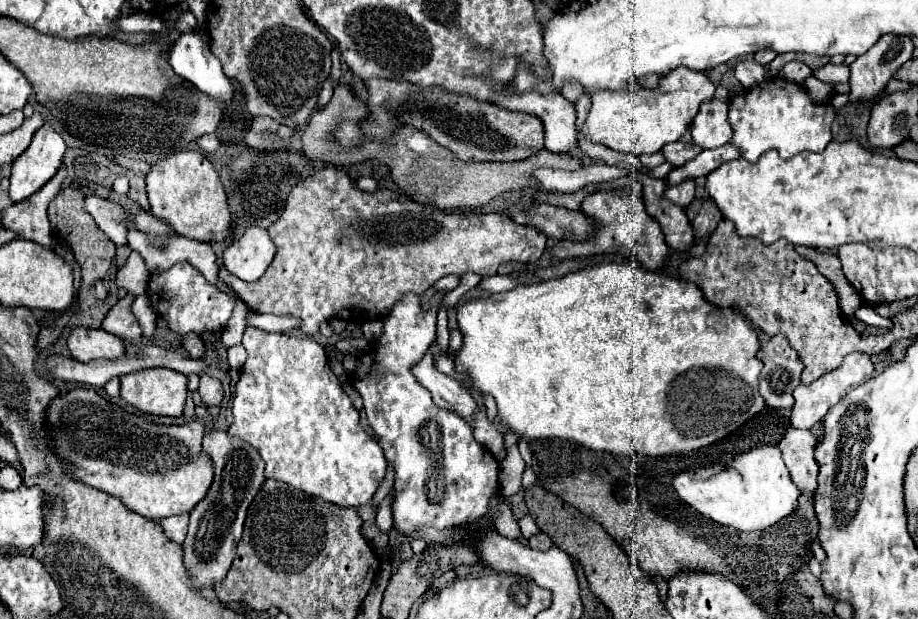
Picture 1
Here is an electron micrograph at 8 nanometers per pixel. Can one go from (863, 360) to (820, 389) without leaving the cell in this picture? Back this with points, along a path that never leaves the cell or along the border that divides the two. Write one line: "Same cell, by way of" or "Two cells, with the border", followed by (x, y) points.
Same cell, by way of (857, 376)

